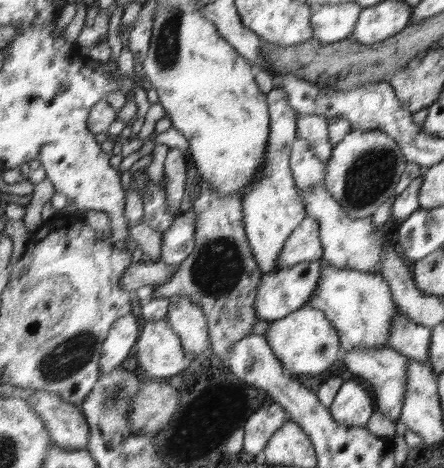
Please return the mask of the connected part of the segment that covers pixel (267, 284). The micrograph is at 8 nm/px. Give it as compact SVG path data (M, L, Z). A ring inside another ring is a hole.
M306 261L300 265L278 268L274 273L265 273L257 289L256 311L259 320L277 321L305 306L317 290L320 271L320 261Z

